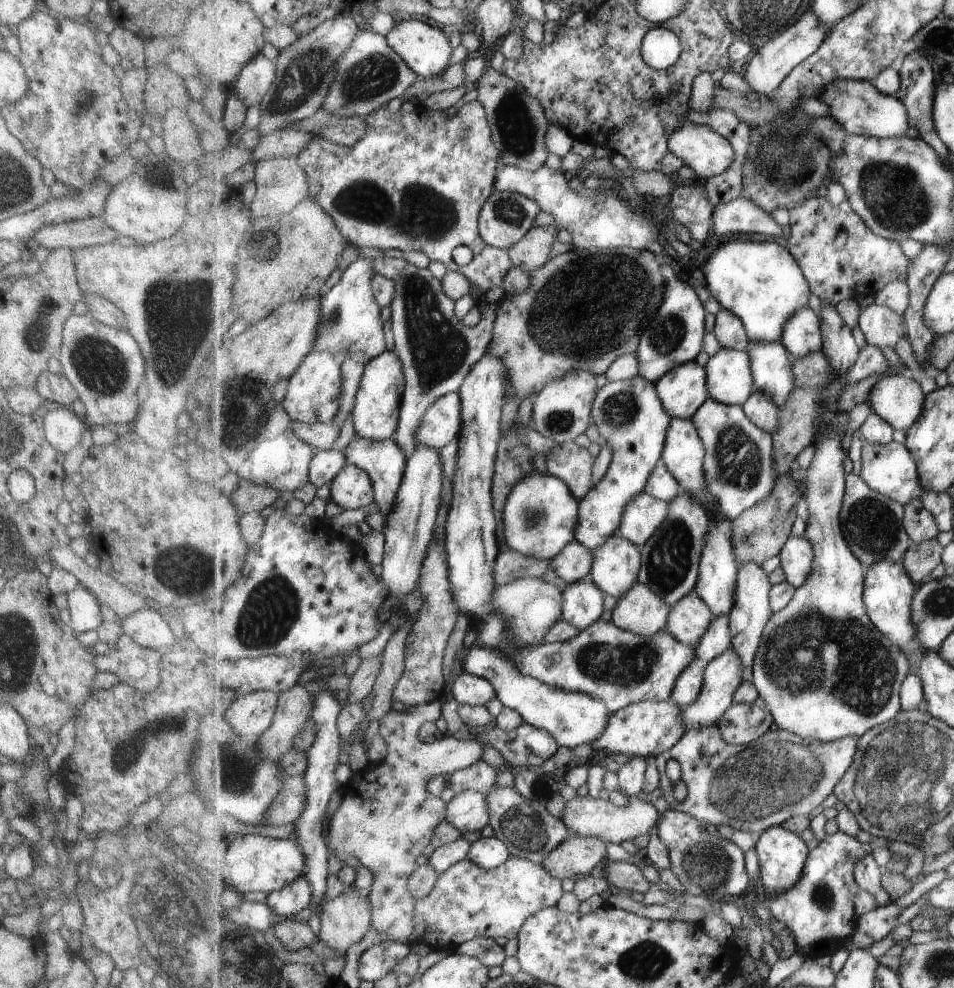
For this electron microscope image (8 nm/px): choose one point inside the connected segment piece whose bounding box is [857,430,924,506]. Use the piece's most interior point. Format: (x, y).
(890, 469)

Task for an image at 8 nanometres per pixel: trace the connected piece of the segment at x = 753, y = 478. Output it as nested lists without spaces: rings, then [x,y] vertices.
[[[713,398],[705,401],[695,416],[690,418],[700,432],[706,448],[704,469],[707,474],[708,491],[716,496],[720,510],[732,522],[749,509],[759,506],[776,488],[779,478],[776,472],[776,454],[773,435],[754,423],[741,405],[720,403]]]

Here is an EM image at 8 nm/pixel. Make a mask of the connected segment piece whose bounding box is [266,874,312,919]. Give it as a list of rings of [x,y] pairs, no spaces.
[[[306,874],[283,890],[272,892],[266,903],[279,919],[295,916],[297,912],[311,908],[312,886]]]

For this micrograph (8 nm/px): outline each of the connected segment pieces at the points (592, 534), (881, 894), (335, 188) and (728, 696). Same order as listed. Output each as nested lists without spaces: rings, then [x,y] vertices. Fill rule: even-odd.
[[[640,374],[622,381],[610,381],[599,390],[592,408],[592,420],[612,448],[613,458],[602,481],[580,500],[576,540],[592,551],[618,533],[628,504],[644,493],[652,472],[662,460],[672,416],[665,410],[656,383]]]
[[[867,855],[856,864],[856,881],[861,889],[870,892],[876,899],[877,908],[886,907],[893,902],[892,896],[882,885],[884,868],[880,867],[872,855]]]
[[[475,100],[467,104],[462,104],[460,109],[453,116],[449,116],[447,111],[434,111],[419,105],[416,110],[411,113],[405,113],[400,110],[389,112],[389,110],[383,106],[365,118],[370,126],[370,133],[355,146],[343,146],[334,143],[332,140],[317,136],[317,138],[311,139],[307,148],[298,156],[300,165],[308,174],[310,198],[313,199],[313,202],[321,205],[321,208],[324,208],[334,218],[334,221],[337,223],[337,226],[340,228],[340,231],[348,240],[349,244],[355,247],[378,248],[380,251],[396,248],[397,250],[401,250],[404,254],[411,251],[423,252],[431,261],[441,261],[449,271],[461,271],[474,284],[478,296],[483,296],[487,290],[491,290],[491,288],[495,288],[495,286],[503,287],[505,277],[514,267],[512,258],[509,256],[507,249],[490,245],[488,242],[485,242],[483,235],[480,233],[480,214],[485,203],[493,194],[496,176],[502,165],[500,161],[502,154],[494,141],[492,126],[485,107],[478,100]],[[461,245],[467,246],[473,252],[472,261],[467,266],[459,266],[459,264],[453,260],[453,250]]]
[[[729,647],[720,657],[714,658],[704,667],[704,687],[700,692],[700,697],[691,706],[684,708],[682,717],[686,732],[691,729],[702,729],[711,725],[717,725],[718,720],[734,705],[735,691],[743,684],[744,664],[741,655],[733,648]]]

